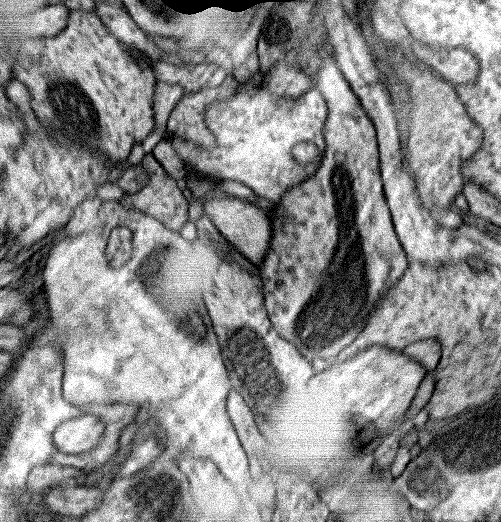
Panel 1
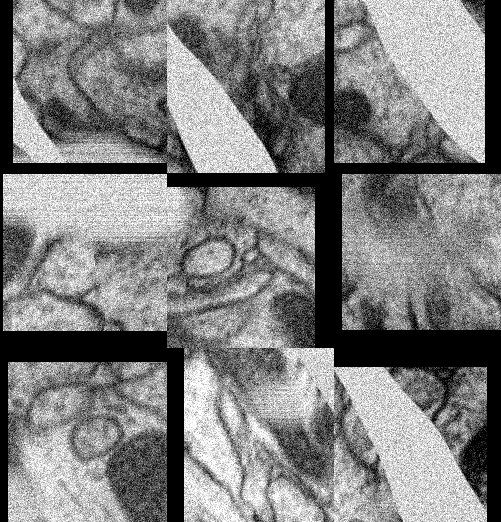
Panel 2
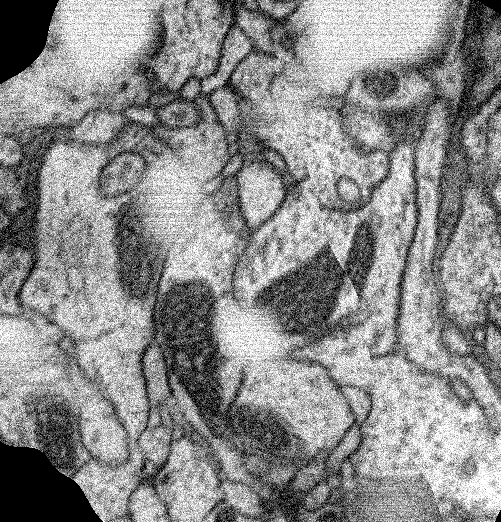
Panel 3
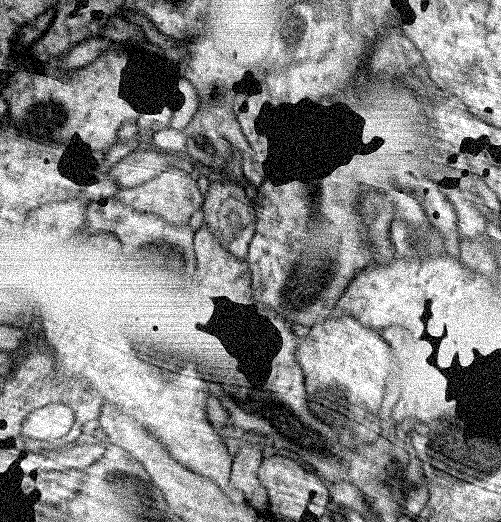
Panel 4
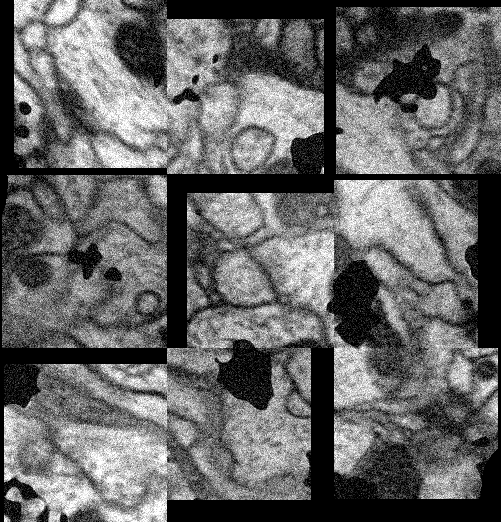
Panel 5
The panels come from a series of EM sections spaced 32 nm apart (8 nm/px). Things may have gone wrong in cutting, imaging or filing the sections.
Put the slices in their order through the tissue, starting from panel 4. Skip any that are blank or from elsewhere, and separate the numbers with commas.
4, 2, 5, 3, 1

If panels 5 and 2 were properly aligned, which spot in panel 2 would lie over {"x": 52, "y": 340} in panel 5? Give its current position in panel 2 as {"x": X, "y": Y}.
{"x": 370, "y": 189}

